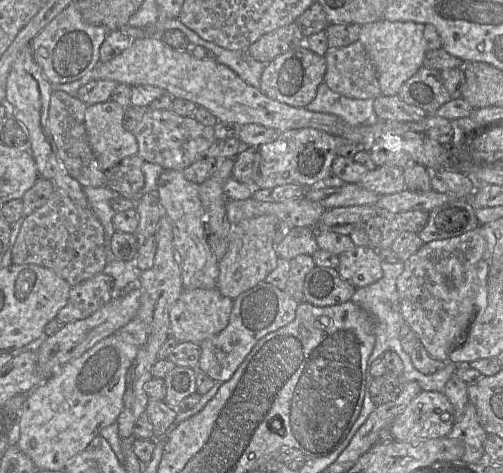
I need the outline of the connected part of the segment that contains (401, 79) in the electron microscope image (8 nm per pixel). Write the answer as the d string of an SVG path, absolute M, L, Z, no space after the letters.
M381 19L361 26L359 40L370 57L379 81L381 95L397 95L401 86L424 64L427 52L425 26L416 22L391 22Z

